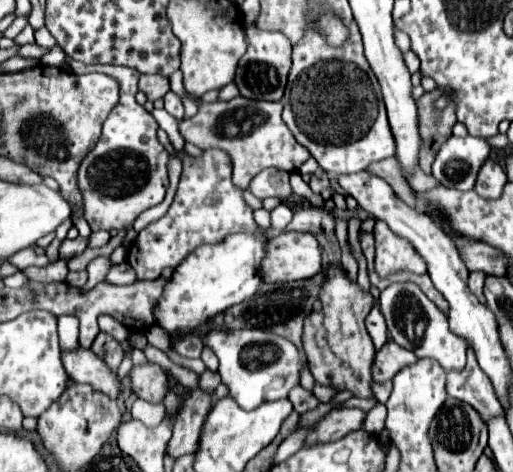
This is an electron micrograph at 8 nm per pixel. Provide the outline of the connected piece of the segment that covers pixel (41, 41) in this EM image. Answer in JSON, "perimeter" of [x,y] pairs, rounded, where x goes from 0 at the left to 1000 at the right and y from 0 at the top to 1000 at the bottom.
{"perimeter":[[[90,55],[78,59],[78,64],[70,64],[70,93],[74,93],[74,97],[86,97],[86,102],[101,102],[101,97],[109,93],[105,76],[94,68]]]}

